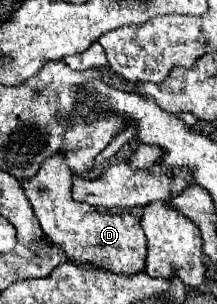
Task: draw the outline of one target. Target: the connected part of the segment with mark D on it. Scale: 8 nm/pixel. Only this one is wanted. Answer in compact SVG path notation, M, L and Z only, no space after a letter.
M56 154L48 158L38 174L28 180L20 180L36 218L40 220L40 226L46 234L46 238L54 244L58 244L68 260L76 264L92 264L94 268L110 270L116 274L132 276L144 270L146 266L146 236L142 232L140 222L128 214L100 214L88 204L78 204L70 196L72 188L72 174L66 168L64 156Z

